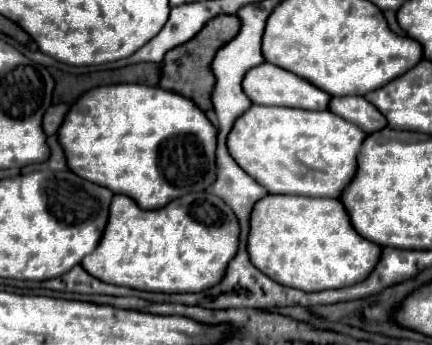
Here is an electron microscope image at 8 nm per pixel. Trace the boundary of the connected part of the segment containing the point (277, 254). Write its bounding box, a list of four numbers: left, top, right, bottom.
[247,195,381,291]

